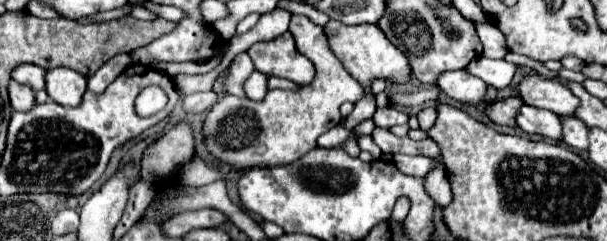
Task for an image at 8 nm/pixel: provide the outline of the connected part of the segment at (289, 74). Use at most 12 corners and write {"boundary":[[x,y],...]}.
{"boundary":[[291,32],[253,44],[247,54],[267,76],[307,86],[313,64]]}

